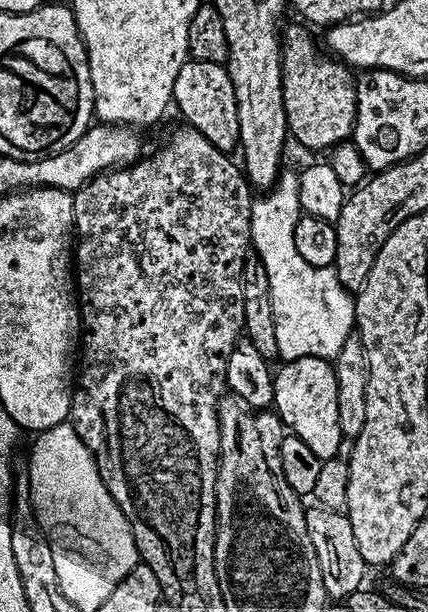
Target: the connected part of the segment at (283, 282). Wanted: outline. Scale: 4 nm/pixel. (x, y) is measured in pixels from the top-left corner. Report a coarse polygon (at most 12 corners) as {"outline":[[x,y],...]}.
{"outline":[[299,175],[252,206],[279,359],[331,361],[353,335],[353,293],[294,246]]}

